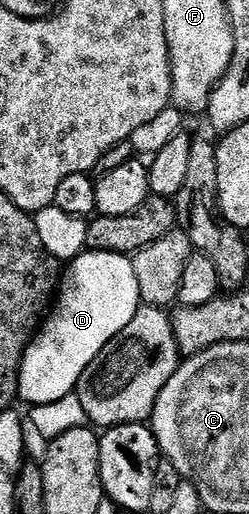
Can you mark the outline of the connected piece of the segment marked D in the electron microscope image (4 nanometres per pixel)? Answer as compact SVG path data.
M85 251L67 262L58 286L58 296L36 336L24 350L20 364L19 400L34 406L73 396L82 371L90 367L94 355L98 355L98 351L102 351L102 347L106 347L106 343L110 343L110 339L114 339L114 335L134 319L140 308L138 278L134 275L131 256Z

